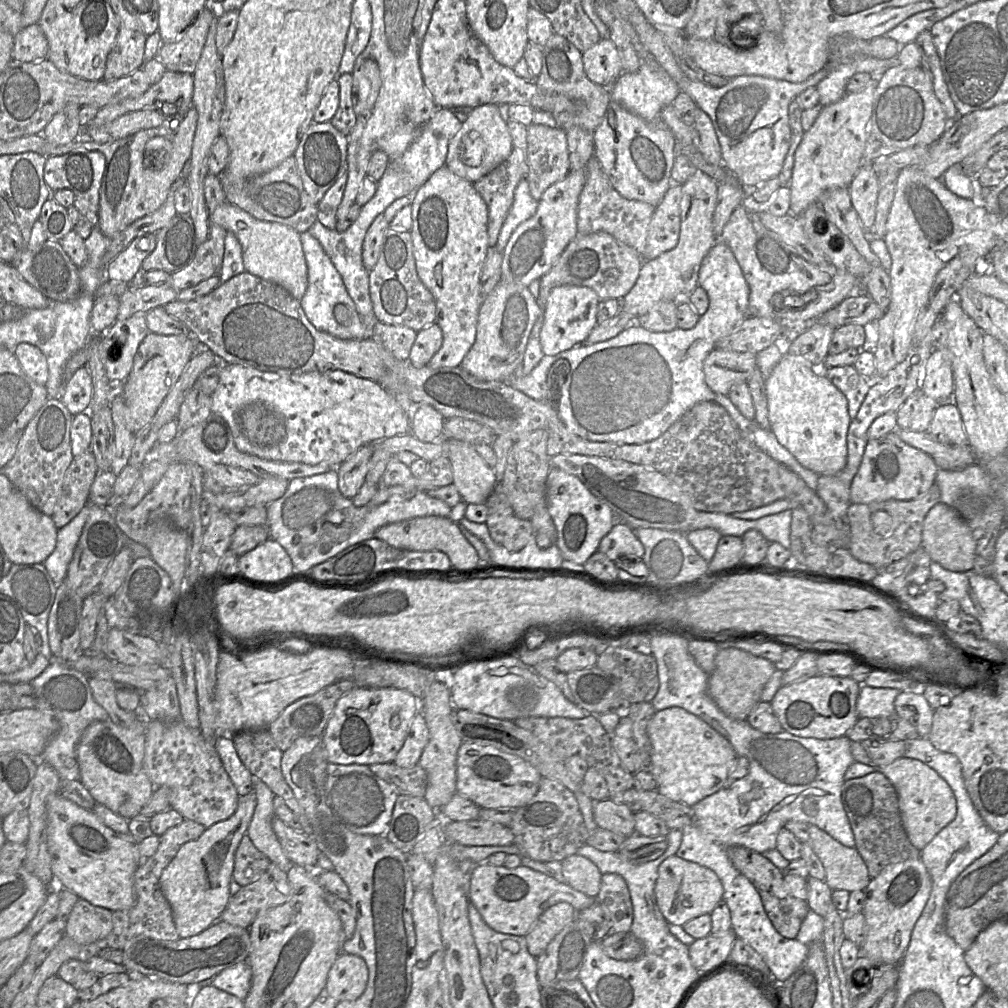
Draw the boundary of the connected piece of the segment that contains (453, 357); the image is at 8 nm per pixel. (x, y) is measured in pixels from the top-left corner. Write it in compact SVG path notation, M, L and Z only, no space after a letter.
M447 166L435 171L413 194L410 231L413 241L413 255L416 270L422 283L432 293L436 306L435 323L440 327L443 341L427 366L432 369L460 366L463 358L475 342L480 307L484 301L481 292L480 275L489 251L488 207L471 183L453 172Z

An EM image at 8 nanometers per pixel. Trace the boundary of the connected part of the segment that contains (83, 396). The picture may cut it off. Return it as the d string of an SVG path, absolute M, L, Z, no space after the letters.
M86 366L80 367L64 383L60 400L68 411L75 416L88 411L93 396L91 374Z

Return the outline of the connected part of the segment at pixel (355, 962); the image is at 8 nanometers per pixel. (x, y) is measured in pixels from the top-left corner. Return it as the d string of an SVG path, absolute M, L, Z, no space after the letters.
M341 951L328 972L325 989L338 1002L352 1001L363 994L367 981L364 959Z

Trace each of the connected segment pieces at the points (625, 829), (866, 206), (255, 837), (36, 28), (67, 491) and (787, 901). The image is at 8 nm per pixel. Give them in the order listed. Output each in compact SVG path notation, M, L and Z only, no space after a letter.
M611 799L594 802L593 817L598 828L630 837L635 834L634 813Z
M872 163L861 164L848 189L851 204L859 217L860 224L868 232L875 220L878 196L878 175Z
M252 775L252 791L256 795L256 808L249 824L247 834L257 849L263 852L272 863L287 872L291 861L285 854L272 828L274 793L258 777Z
M38 23L21 29L13 36L11 57L19 62L36 62L47 59L48 42Z
M90 451L74 457L65 472L61 494L51 515L58 529L68 524L87 504L90 487L98 472Z
M730 846L727 855L733 866L753 884L758 891L765 912L776 931L787 939L796 939L809 907L806 901L794 897L784 882L784 876L763 854L744 846Z

